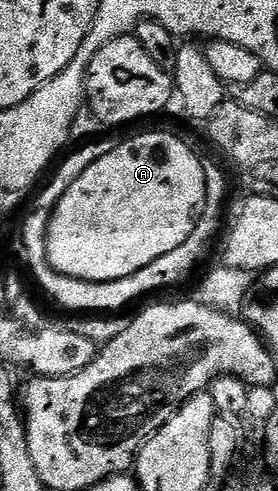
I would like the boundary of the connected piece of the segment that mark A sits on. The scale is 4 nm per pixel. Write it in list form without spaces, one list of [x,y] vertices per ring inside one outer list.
[[[143,132],[116,148],[111,148],[99,155],[86,170],[79,175],[77,182],[65,190],[61,202],[51,215],[51,224],[47,228],[47,263],[54,266],[56,272],[69,278],[77,278],[85,282],[100,284],[101,282],[113,282],[117,278],[129,278],[129,274],[137,274],[137,270],[152,267],[156,262],[162,261],[169,250],[177,250],[195,232],[196,223],[209,199],[209,172],[199,161],[199,156],[179,136],[171,132]]]

